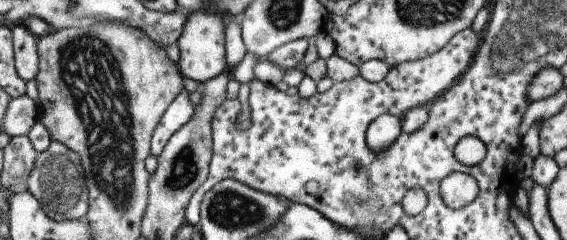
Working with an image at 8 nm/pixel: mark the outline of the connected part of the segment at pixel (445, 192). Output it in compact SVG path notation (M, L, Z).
M449 174L439 184L439 196L443 204L451 210L461 210L467 204L471 204L477 192L479 192L479 186L475 178L467 174Z

